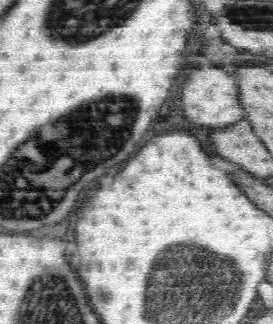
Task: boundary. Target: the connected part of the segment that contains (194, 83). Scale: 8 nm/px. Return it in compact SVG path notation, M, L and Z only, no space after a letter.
M200 68L190 72L181 90L179 96L182 98L181 106L184 108L186 118L200 126L219 129L246 120L245 107L240 101L238 76L234 74L220 68L210 68L210 70Z

